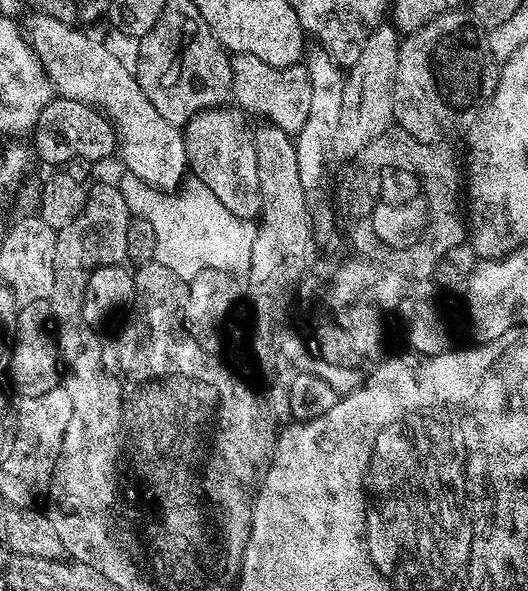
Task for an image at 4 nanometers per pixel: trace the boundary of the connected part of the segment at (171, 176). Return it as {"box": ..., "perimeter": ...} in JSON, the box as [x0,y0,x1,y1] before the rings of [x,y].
{"box":[47,44,189,192],"perimeter":[[[105,44],[92,47],[88,53],[92,59],[84,73],[78,73],[78,69],[62,69],[52,65],[52,76],[47,78],[51,88],[63,99],[80,100],[99,107],[113,121],[118,155],[131,176],[158,191],[177,192],[189,168],[181,128],[170,125],[159,116],[149,98],[142,93],[135,74],[125,69],[117,58],[110,57]]]}

